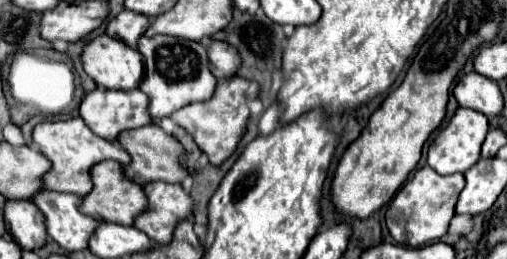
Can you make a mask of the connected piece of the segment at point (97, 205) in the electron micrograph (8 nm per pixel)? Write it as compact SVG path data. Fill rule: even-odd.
M103 160L99 164L95 164L91 168L91 182L93 182L93 190L89 194L85 194L81 198L81 212L95 218L95 220L109 220L109 222L117 222L117 224L133 224L133 218L145 210L147 204L147 196L143 192L143 188L131 180L127 180L123 176L123 172L119 172L121 164L113 162L113 160Z

